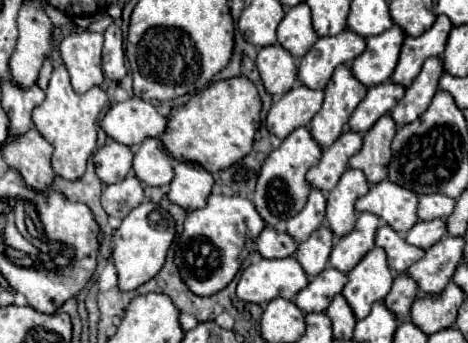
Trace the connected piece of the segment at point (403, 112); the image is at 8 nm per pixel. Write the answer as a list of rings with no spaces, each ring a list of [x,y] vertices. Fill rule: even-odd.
[[[430,57],[424,63],[420,75],[406,89],[406,95],[396,103],[396,107],[390,113],[398,125],[412,123],[426,111],[434,93],[438,91],[438,79],[442,77],[442,73],[444,73],[444,65],[440,57]]]

